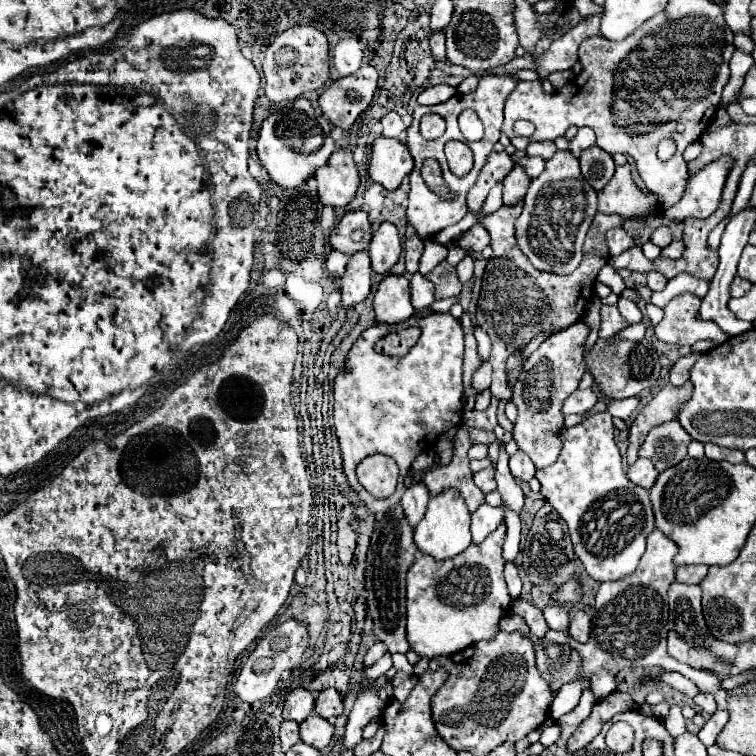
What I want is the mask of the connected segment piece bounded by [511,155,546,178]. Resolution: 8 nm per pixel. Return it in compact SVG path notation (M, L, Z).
M511 155L515 165L520 165L525 168L525 171L531 178L536 178L545 169L546 161L540 157L524 157L517 159L514 155Z

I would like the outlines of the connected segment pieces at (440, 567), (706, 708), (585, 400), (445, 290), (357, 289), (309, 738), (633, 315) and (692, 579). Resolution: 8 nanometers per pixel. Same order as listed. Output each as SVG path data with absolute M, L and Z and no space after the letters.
M499 526L481 544L471 544L465 552L461 552L461 556L455 556L453 560L429 560L429 556L419 556L419 560L413 562L406 576L406 637L409 646L419 656L449 656L459 650L465 650L467 646L479 640L491 640L497 634L499 618L507 614L511 604L511 596L503 580L503 536L505 526Z
M697 694L693 700L707 714L713 714L717 710L717 702L715 702L715 698L711 694Z
M593 388L587 390L575 390L563 404L565 416L569 414L583 414L589 412L597 404L597 392Z
M445 262L445 266L437 266L433 272L427 274L427 278L435 284L435 298L449 298L449 296L457 296L461 292L461 282L457 280L455 268L449 266Z
M357 252L351 256L345 274L341 276L341 294L343 306L351 308L363 302L371 292L371 262L367 252Z
M315 712L309 714L305 722L301 722L301 740L317 750L325 748L331 742L331 736L333 736L333 726Z
M619 298L619 304L617 304L621 316L629 322L629 324L639 324L643 320L641 316L641 310L631 302L631 300L625 300L625 298Z
M685 564L685 566L677 566L677 582L685 582L685 584L699 584L705 574L707 574L709 566L699 566L699 564Z

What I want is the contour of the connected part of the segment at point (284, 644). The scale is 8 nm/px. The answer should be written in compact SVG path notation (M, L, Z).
M285 620L283 624L275 626L263 638L259 638L255 648L247 654L245 664L239 672L237 682L235 682L235 694L243 702L257 702L257 700L267 698L275 690L281 674L287 670L293 670L295 666L301 664L307 648L309 648L309 636L307 636L307 626L303 622Z

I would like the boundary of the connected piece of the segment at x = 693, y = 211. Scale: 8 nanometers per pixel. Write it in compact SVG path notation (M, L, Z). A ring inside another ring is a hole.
M721 156L717 162L711 162L709 166L703 166L699 172L691 174L681 200L663 212L665 218L683 222L687 218L711 216L717 210L731 168L733 168L733 158Z

